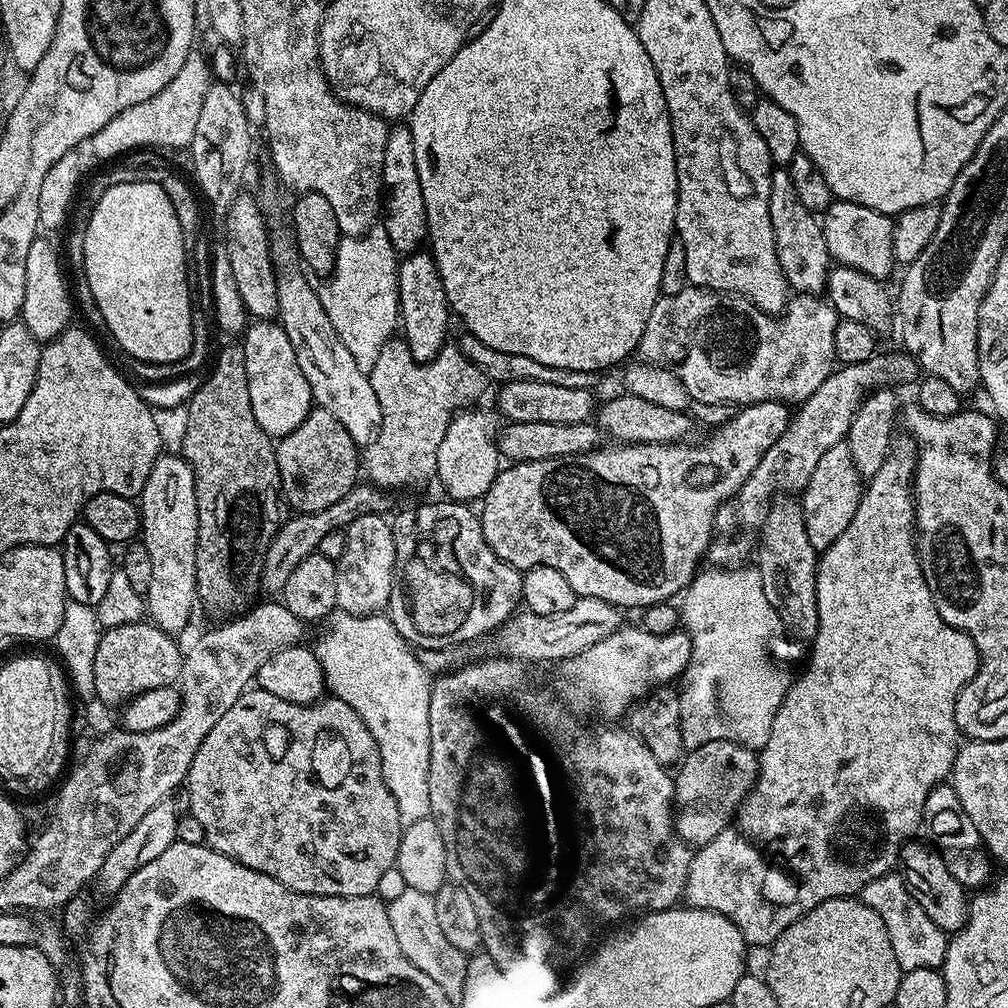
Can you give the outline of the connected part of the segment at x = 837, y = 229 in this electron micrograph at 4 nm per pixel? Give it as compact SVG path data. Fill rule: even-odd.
M833 199L832 204L822 214L822 227L826 238L826 250L829 257L836 264L845 264L854 270L862 270L862 274L870 274L870 278L887 281L892 268L897 267L894 258L894 246L892 245L892 225L893 217L882 214L878 210L870 210L866 206L858 206L854 202Z

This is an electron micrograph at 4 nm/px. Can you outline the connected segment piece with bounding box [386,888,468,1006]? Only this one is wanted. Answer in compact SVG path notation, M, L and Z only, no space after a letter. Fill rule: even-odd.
M404 888L398 898L387 901L388 913L390 914L390 926L394 926L394 934L398 938L398 946L402 946L402 954L422 970L422 974L427 974L434 982L438 982L438 987L446 998L450 998L453 1006L459 1006L462 1002L462 986L466 982L466 966L468 965L468 956L462 950L458 950L448 939L442 935L442 929L438 926L438 918L434 911L434 898L432 893L414 890L413 888Z

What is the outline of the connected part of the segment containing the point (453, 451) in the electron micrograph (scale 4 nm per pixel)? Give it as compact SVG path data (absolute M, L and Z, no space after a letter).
M461 410L446 426L446 438L438 446L438 462L435 479L449 492L456 502L483 501L490 490L494 478L502 471L502 457L497 444L498 424L495 424L484 412Z

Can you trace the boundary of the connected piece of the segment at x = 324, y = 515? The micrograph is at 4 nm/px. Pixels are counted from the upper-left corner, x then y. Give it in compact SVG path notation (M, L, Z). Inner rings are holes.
M360 482L344 497L338 498L338 502L334 502L334 506L326 506L326 510L289 515L289 520L287 517L281 523L280 529L274 534L264 555L264 569L260 575L261 589L265 593L267 591L276 592L276 594L283 593L286 578L290 578L294 566L298 566L298 562L302 562L302 558L317 551L322 538L326 538L326 534L348 529L350 522L354 522L354 518L359 516L365 516L371 512L387 513L387 508L392 504L392 500L388 496L391 495L386 494L385 489L377 488L368 482Z

